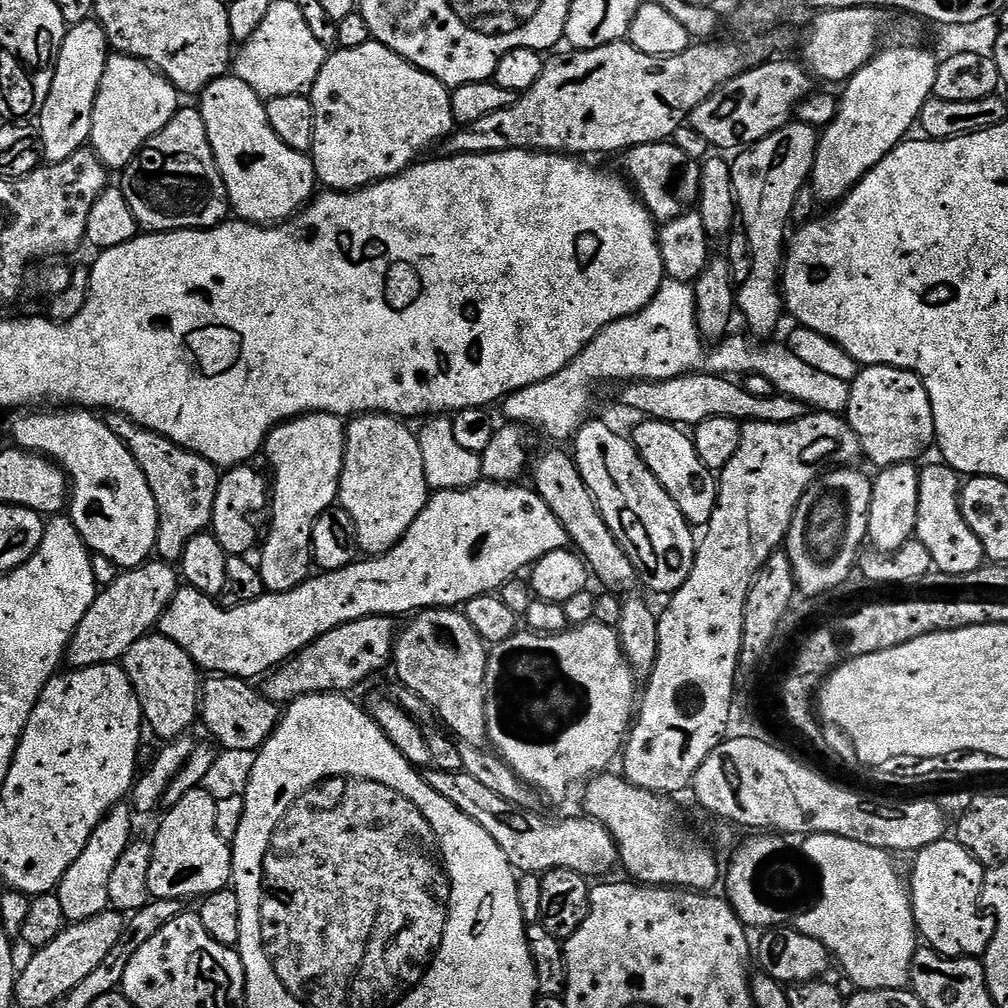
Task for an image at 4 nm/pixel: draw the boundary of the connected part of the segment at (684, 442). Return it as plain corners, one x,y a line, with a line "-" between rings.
647,418
639,422
641,424
630,432
630,439
632,445
636,447
636,452
642,458
642,462
646,462
650,474
654,474
654,478
658,478
666,494
674,498
674,506
682,510
689,524
708,525
716,509
716,499
720,489
717,477
706,466
706,462
698,458
698,450
694,446
691,435
679,424

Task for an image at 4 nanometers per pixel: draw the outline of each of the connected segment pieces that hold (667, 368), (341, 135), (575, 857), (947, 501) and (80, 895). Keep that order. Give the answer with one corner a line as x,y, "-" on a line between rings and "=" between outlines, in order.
665,279
664,283
661,284
658,294
654,294
654,298
648,303
645,308
638,310
638,314
633,316
627,316
622,318
618,322
614,322
610,326
606,326
599,332
595,338
586,345
579,354
572,359
566,367
562,370
558,370
558,374
554,374
550,378
546,378
542,382
534,382
534,386
526,386
525,388
520,388
516,392
510,392
504,397
502,401
502,407
504,407
504,420
511,422
517,426
527,426
529,429
537,428
544,436
549,436
552,442
560,442
556,440
565,440
565,442
571,441
576,435
576,431
587,424
590,419
590,413
588,411
592,408
592,391
595,390
599,384
604,384
607,380
620,380
619,382
631,382
634,380
669,380
675,376
687,376
699,369
701,367
700,359
704,356
704,347
706,347
705,341
700,335
698,330
698,322
696,321
696,307
694,306
694,290
692,289
692,284
683,284
677,280
=
375,42
333,51
312,83
310,99
314,106
312,165
317,181
334,192
356,192
379,180
397,176
406,171
408,165
417,163
431,144
439,145
454,130
449,88
394,54
394,50
=
432,770
427,773
428,784
446,802
458,806
466,818
478,822
490,838
506,854
512,867
520,874
543,874
561,868
574,870
589,878
604,878
612,867
617,867
620,851
610,830
602,822
591,818
584,820
560,820
555,824
552,820
543,820
536,812
527,812
525,808
506,802
506,798
498,798
483,782
478,782
465,772
442,772
=
943,462
920,468
915,539
920,540
926,550
930,550
930,558
939,571
955,576
976,572
985,563
982,542
974,538
974,530
966,526
966,518
962,518
960,513
961,487
961,477
=
121,802
113,806
105,814
104,820
98,822
94,834
90,834
82,854
74,858
70,870
62,874
55,894
58,902
62,902
65,921
77,924
86,918
94,918
98,914
109,911
110,877
114,866
118,866
118,858
122,858
122,854
126,854
126,850
134,843
132,816
134,817
133,809
127,803

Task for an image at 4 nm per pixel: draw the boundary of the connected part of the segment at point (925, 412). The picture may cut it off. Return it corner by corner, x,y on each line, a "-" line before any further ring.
874,364
861,367
860,373
850,384
850,402
846,413
848,425
858,434
860,451
877,469
889,468
895,464
911,464
936,443
934,410
926,394
926,386
915,372
906,368
891,368
889,364

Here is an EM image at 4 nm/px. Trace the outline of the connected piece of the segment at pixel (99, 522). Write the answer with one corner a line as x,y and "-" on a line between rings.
64,406
59,410
24,410
13,416
16,417
12,420
11,443
25,452
38,452
41,456
56,461
67,474
70,485
70,519
89,549
95,555
110,558
110,562
122,570
149,563
156,550
158,534
158,510
154,494
146,482
146,474
142,474
130,450
126,450
122,441
109,430
107,423
101,417
99,420
95,411
79,406

